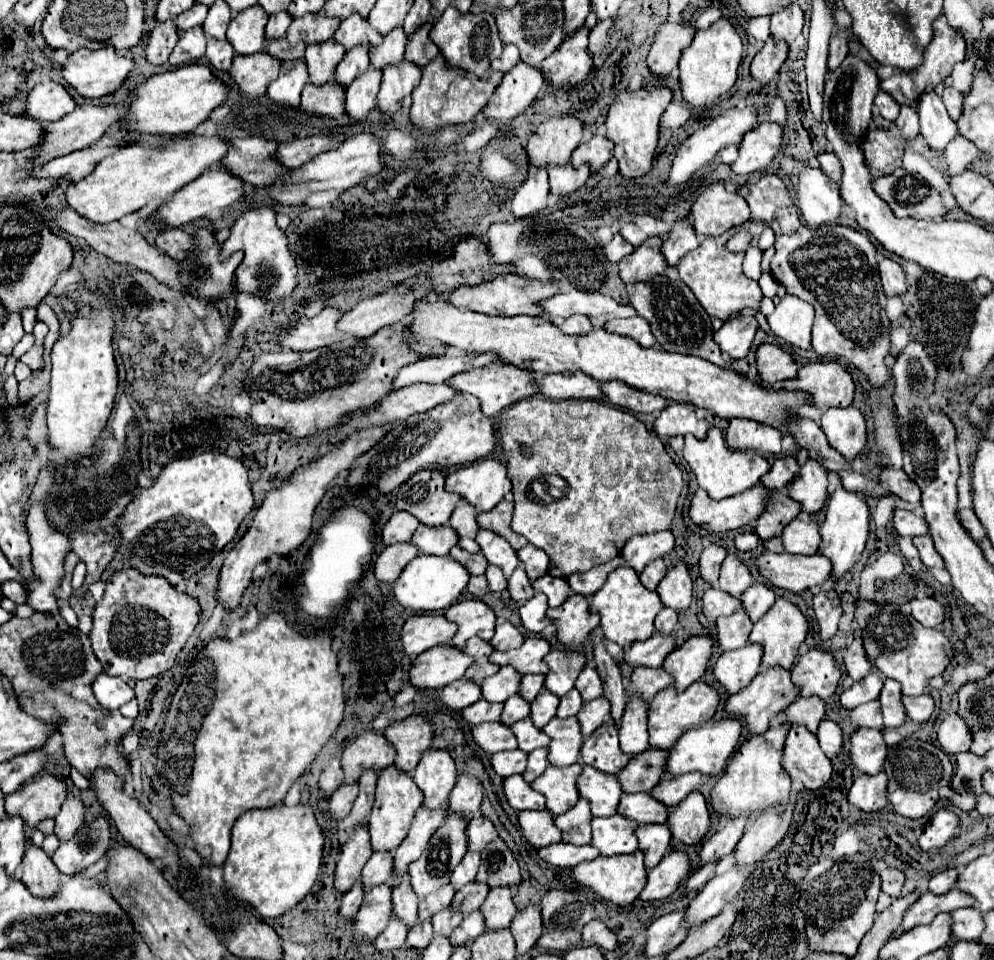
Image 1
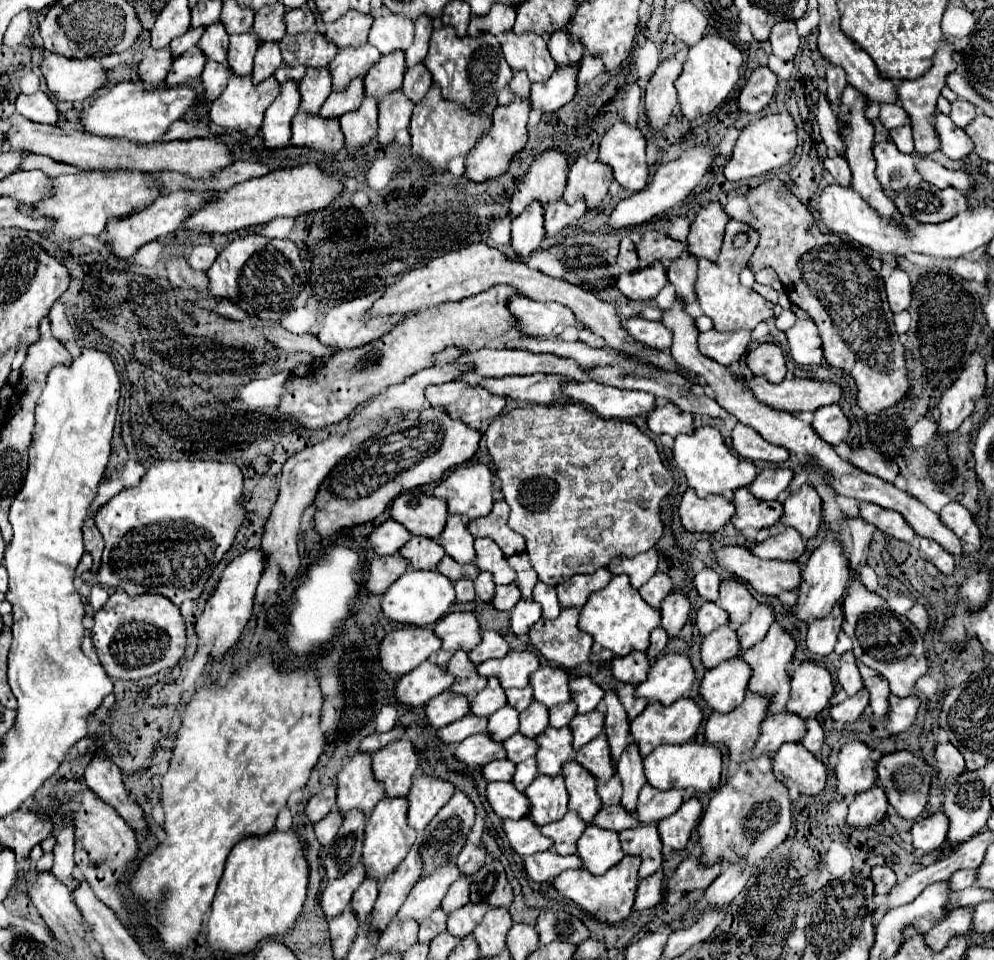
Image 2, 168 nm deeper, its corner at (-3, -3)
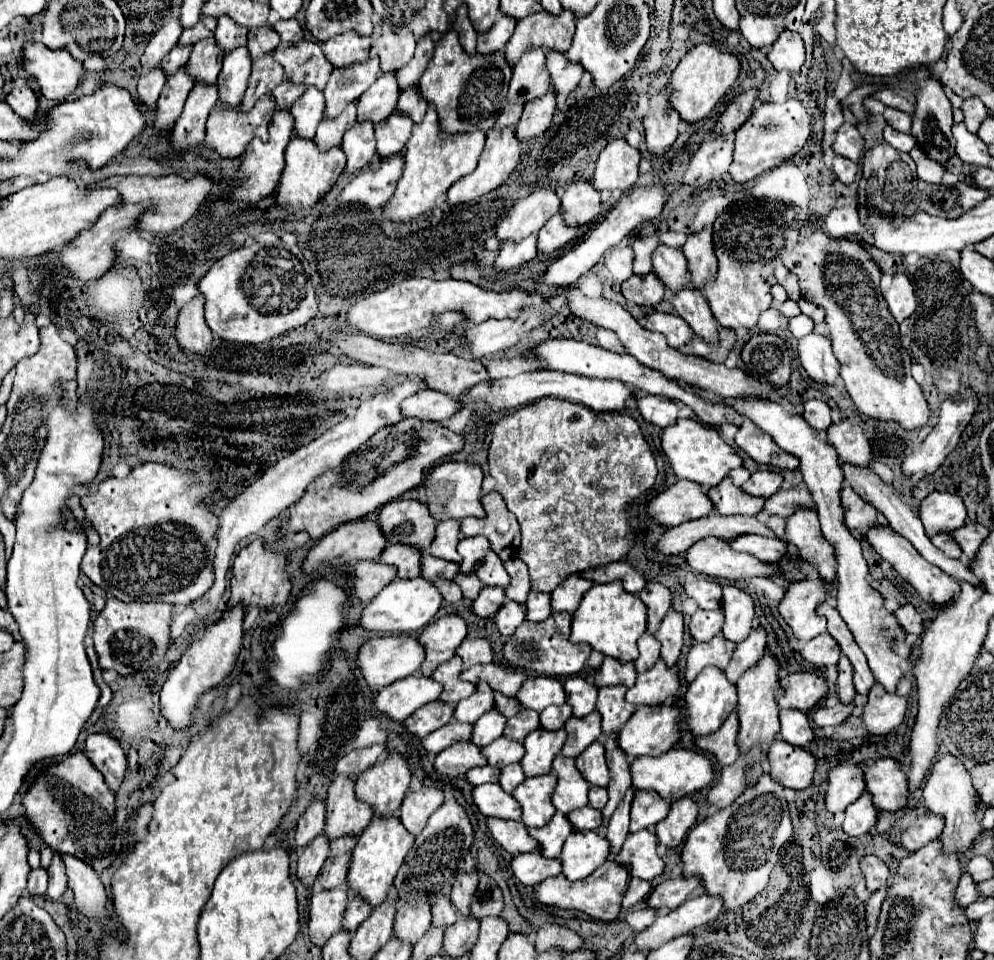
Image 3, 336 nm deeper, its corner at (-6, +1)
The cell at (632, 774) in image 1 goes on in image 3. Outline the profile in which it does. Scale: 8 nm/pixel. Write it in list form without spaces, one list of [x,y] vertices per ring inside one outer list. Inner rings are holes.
[[[592,786],[590,792],[588,792],[588,806],[594,806],[596,810],[602,810],[608,802],[608,794],[606,794],[606,788],[596,788]]]

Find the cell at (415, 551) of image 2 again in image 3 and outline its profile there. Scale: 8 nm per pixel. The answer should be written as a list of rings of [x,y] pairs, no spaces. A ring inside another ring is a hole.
[[[394,544],[388,550],[382,550],[378,562],[394,566],[398,570],[398,578],[416,578],[420,574],[420,552],[410,546]]]

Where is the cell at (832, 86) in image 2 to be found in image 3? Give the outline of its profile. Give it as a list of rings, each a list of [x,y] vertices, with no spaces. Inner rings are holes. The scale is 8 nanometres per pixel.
[[[828,94],[826,100],[826,108],[824,108],[824,138],[822,138],[822,152],[826,152],[828,148],[832,148],[832,140],[834,134],[838,130],[838,126],[842,126],[844,116],[840,110],[840,102],[834,98],[834,94]]]

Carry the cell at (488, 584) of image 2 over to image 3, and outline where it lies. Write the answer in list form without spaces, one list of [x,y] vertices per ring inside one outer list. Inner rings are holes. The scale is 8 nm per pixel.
[[[456,574],[452,578],[452,582],[456,582],[462,588],[464,598],[468,598],[468,600],[474,600],[482,588],[482,582],[474,574]]]

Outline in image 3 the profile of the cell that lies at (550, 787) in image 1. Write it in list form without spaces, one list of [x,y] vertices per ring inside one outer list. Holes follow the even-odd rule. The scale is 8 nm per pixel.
[[[546,774],[546,776],[526,778],[520,786],[512,790],[512,796],[522,808],[520,820],[526,828],[546,826],[546,822],[550,822],[550,818],[556,812],[550,802],[554,786],[556,786],[554,774]]]

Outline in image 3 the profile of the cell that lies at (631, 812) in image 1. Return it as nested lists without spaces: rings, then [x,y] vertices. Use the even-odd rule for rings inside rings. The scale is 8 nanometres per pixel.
[[[590,806],[572,810],[568,814],[568,818],[570,818],[570,824],[574,826],[574,830],[596,830],[602,824],[600,810],[594,810]]]

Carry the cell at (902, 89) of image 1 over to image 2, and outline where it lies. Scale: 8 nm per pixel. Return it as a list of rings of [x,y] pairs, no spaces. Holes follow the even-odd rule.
[[[943,40],[933,56],[933,66],[917,80],[903,80],[901,86],[897,86],[897,102],[905,108],[905,112],[911,118],[911,128],[913,128],[913,138],[915,138],[915,152],[919,154],[931,154],[935,150],[939,150],[939,138],[935,134],[935,126],[933,126],[933,114],[935,114],[935,104],[937,98],[945,86],[945,78],[947,74],[955,72],[957,62],[953,60],[953,44],[949,40]]]

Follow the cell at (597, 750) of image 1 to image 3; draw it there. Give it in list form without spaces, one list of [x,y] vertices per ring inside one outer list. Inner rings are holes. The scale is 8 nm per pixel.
[[[600,742],[590,744],[574,762],[576,762],[578,772],[582,772],[584,780],[590,786],[606,788],[606,784],[608,784],[608,766],[606,766],[604,748],[602,748]]]

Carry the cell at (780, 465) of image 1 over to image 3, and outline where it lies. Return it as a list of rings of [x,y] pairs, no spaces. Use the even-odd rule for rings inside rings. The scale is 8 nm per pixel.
[[[758,470],[754,472],[748,482],[742,484],[742,490],[750,496],[762,496],[762,498],[768,498],[772,494],[778,492],[782,484],[782,476],[778,472],[772,472],[772,470]]]

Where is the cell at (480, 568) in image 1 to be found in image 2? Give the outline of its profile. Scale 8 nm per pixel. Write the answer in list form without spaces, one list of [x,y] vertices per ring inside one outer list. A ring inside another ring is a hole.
[[[445,556],[445,558],[439,562],[437,570],[439,570],[441,574],[445,574],[447,578],[451,578],[451,580],[459,580],[459,578],[475,580],[475,578],[479,576],[479,572],[481,572],[473,562],[471,562],[471,564],[459,564],[459,562],[455,562],[451,556]]]

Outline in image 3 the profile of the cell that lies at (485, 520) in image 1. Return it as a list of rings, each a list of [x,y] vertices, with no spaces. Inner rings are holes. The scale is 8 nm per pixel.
[[[498,492],[482,496],[484,518],[462,518],[460,532],[464,536],[482,534],[490,540],[494,552],[506,562],[510,560],[520,546],[520,526],[514,514],[504,506],[504,498]]]

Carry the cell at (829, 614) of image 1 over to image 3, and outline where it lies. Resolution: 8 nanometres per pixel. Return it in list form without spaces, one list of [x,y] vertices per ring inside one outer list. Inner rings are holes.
[[[828,632],[820,634],[818,638],[812,638],[810,642],[804,642],[800,648],[800,654],[806,662],[814,664],[816,668],[824,668],[830,664],[836,664],[840,658],[840,646],[830,638]]]

